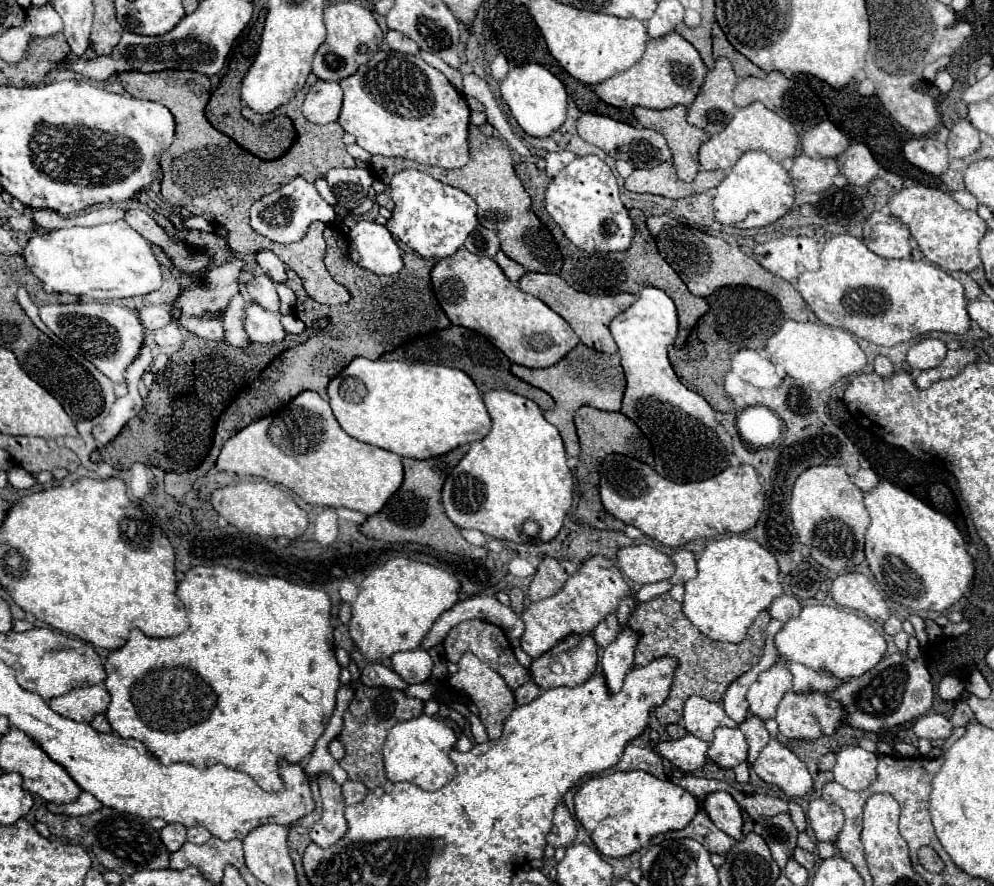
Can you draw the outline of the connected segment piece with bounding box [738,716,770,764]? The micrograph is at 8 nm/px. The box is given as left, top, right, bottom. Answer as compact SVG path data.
M748 716L740 726L738 726L740 730L742 730L742 734L746 736L746 740L748 740L748 746L750 746L750 750L748 750L748 764L754 764L756 762L756 758L758 758L758 754L760 754L760 750L768 744L768 740L770 740L770 734L768 734L768 730L764 728L764 720L760 720L760 718L756 718L756 716Z

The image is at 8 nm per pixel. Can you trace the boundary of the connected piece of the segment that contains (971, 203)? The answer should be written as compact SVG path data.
M962 190L962 192L954 192L952 198L954 198L962 208L966 208L966 210L976 210L976 208L978 208L976 198L974 198L970 192L966 192L966 190Z

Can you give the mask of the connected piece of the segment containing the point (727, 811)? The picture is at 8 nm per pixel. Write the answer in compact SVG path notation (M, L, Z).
M712 792L704 800L704 810L708 812L710 820L734 840L742 838L742 810L738 802L728 792Z

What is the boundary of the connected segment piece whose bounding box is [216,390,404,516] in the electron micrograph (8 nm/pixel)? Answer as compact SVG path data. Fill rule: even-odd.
M312 390L296 396L274 416L260 418L226 440L216 470L258 476L290 488L306 504L350 508L366 516L378 514L404 480L398 454L348 436L338 428L330 404Z

